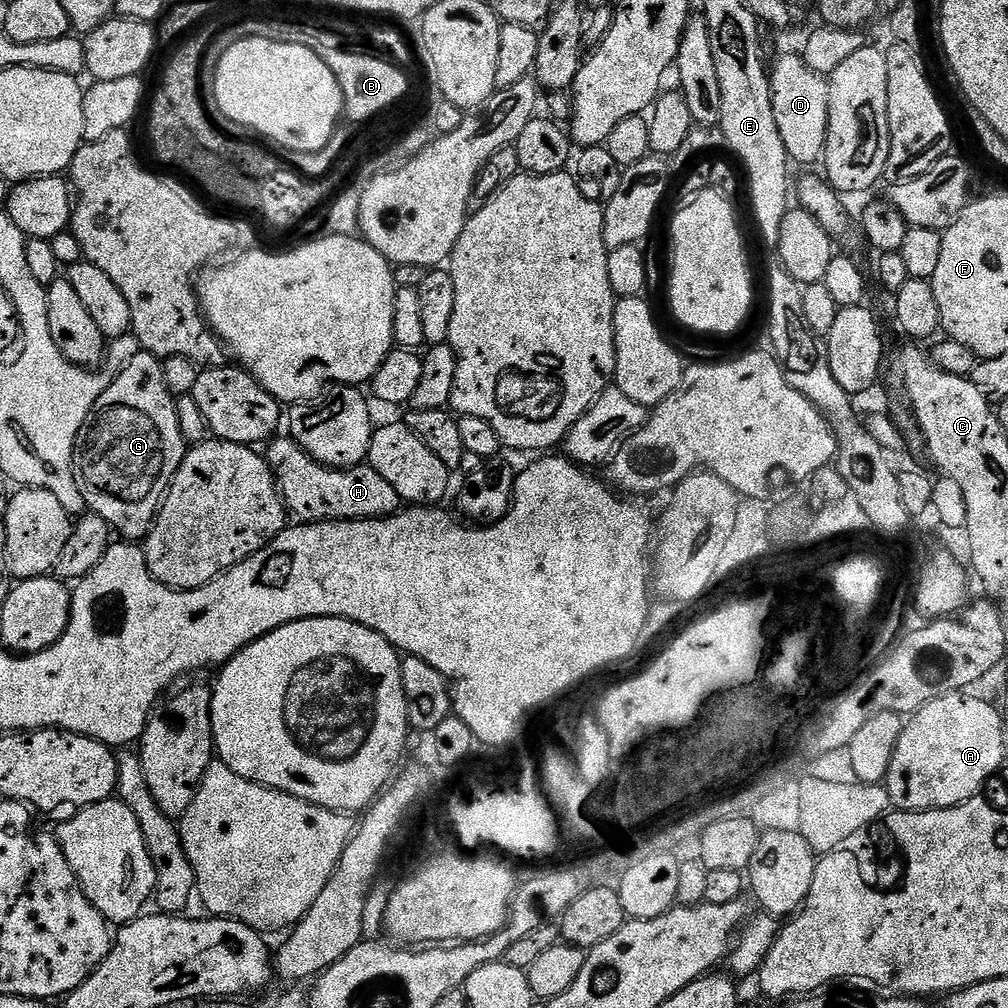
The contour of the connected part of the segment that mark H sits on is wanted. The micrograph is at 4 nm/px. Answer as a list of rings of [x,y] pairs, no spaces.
[[[276,438],[267,445],[266,459],[276,476],[284,507],[297,521],[319,522],[322,520],[382,520],[401,511],[402,501],[398,490],[367,466],[333,470],[319,464],[306,454],[291,438]]]

